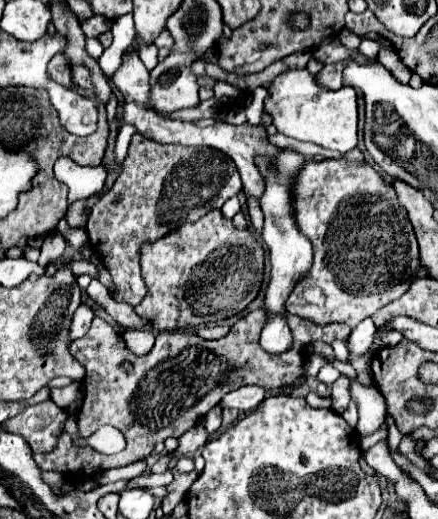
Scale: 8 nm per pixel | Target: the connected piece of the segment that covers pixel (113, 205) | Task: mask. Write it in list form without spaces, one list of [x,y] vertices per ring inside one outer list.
[[[139,133],[133,134],[119,178],[115,180],[107,196],[103,196],[97,202],[97,206],[93,206],[91,216],[87,220],[87,236],[89,236],[91,248],[107,264],[109,274],[115,284],[113,300],[129,302],[133,306],[143,300],[147,292],[141,278],[141,268],[139,268],[139,246],[143,242],[155,242],[157,238],[163,238],[165,234],[169,234],[173,228],[181,226],[183,222],[199,220],[209,210],[221,208],[227,198],[237,196],[239,192],[241,192],[239,172],[227,154],[213,148],[183,148],[183,146],[173,146],[173,144],[157,144],[153,140],[143,138]]]

